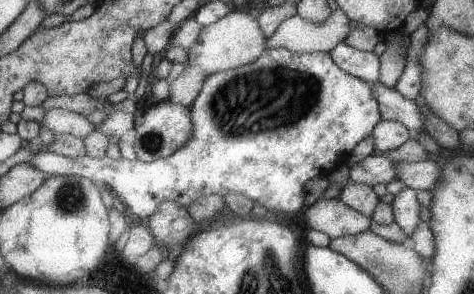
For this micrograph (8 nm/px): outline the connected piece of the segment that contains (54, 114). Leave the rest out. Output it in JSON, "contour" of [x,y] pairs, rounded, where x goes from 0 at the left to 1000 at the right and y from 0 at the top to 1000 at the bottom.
{"contour":[[[108,371],[86,418],[118,463],[152,456],[181,473],[205,442],[203,425],[192,418],[181,395],[184,388],[171,391],[154,378],[137,378],[137,371]]]}

